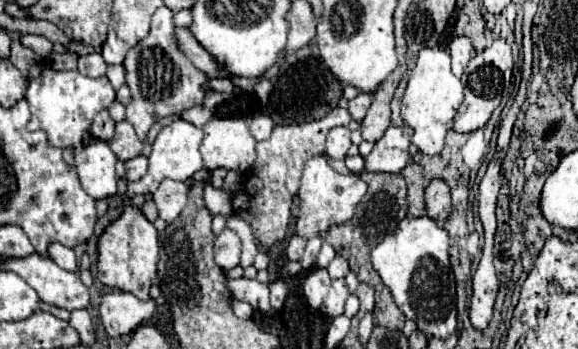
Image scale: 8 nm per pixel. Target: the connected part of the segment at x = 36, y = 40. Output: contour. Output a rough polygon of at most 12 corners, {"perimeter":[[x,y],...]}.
{"perimeter":[[21,35],[19,43],[41,53],[51,53],[51,41],[41,35]]}

